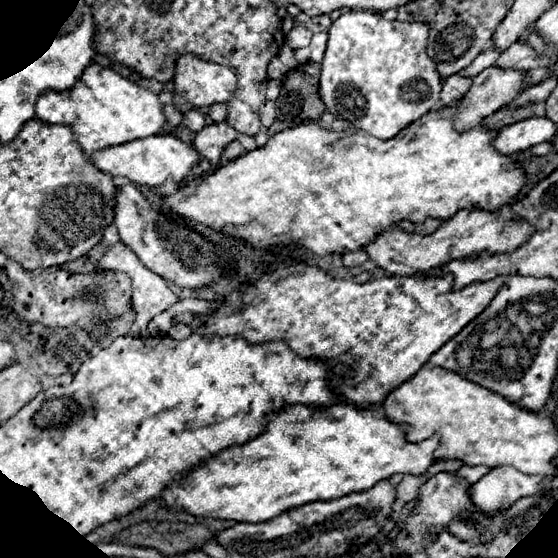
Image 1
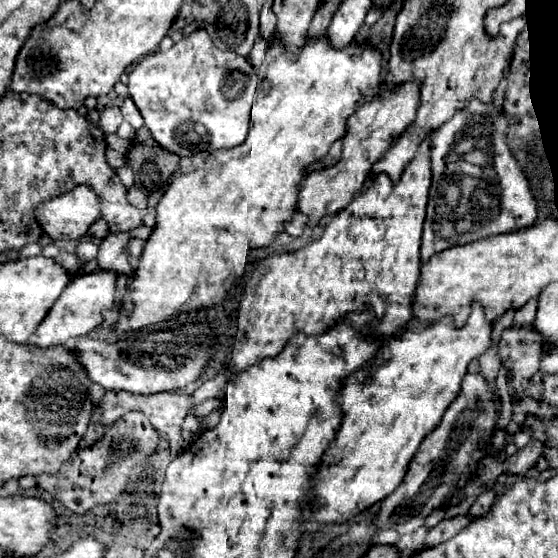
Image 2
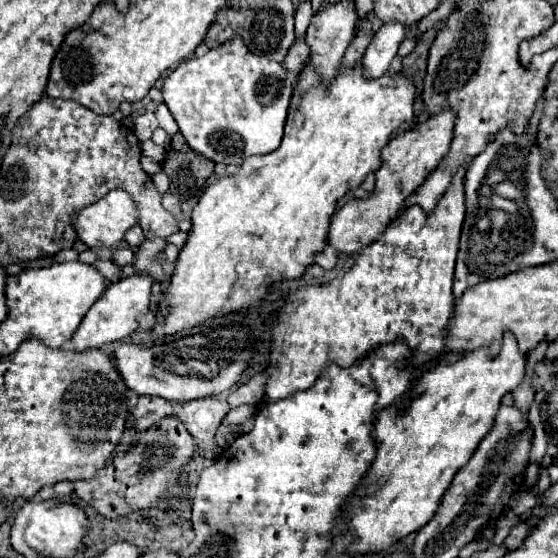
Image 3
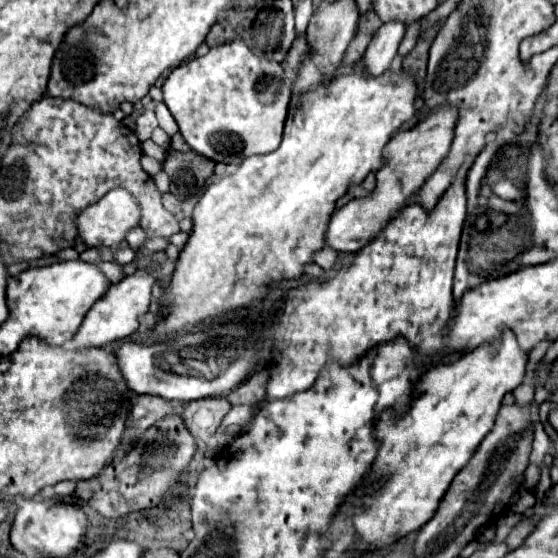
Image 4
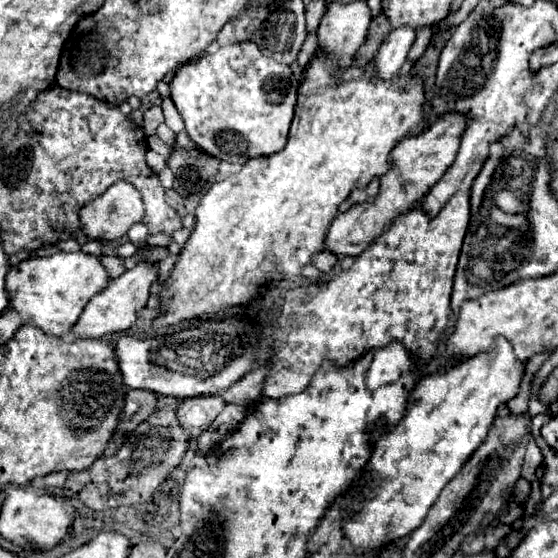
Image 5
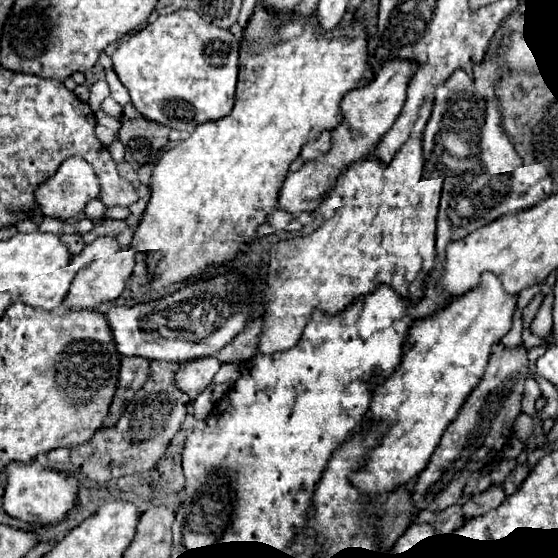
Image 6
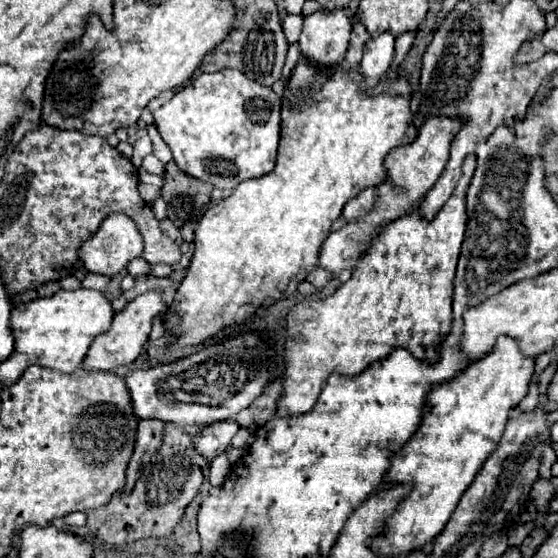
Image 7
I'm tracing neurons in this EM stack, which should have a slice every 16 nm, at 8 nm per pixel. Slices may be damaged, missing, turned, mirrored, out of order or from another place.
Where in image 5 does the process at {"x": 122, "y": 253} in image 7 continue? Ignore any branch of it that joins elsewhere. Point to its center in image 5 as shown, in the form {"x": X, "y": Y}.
{"x": 108, "y": 218}

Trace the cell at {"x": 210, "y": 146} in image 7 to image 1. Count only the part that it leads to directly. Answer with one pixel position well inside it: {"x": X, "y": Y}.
{"x": 375, "y": 75}

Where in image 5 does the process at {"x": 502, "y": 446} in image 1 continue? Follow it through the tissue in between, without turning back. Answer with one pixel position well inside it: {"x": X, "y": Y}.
{"x": 537, "y": 315}

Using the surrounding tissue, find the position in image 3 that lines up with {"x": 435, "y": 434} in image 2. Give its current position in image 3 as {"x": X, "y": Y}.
{"x": 468, "y": 467}

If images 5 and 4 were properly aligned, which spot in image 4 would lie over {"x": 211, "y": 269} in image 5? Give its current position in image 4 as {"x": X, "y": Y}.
{"x": 212, "y": 271}

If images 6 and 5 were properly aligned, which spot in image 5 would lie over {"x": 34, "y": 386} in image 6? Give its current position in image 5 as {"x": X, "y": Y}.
{"x": 38, "y": 409}

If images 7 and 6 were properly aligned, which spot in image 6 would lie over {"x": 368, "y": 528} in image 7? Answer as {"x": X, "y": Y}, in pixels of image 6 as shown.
{"x": 351, "y": 464}

